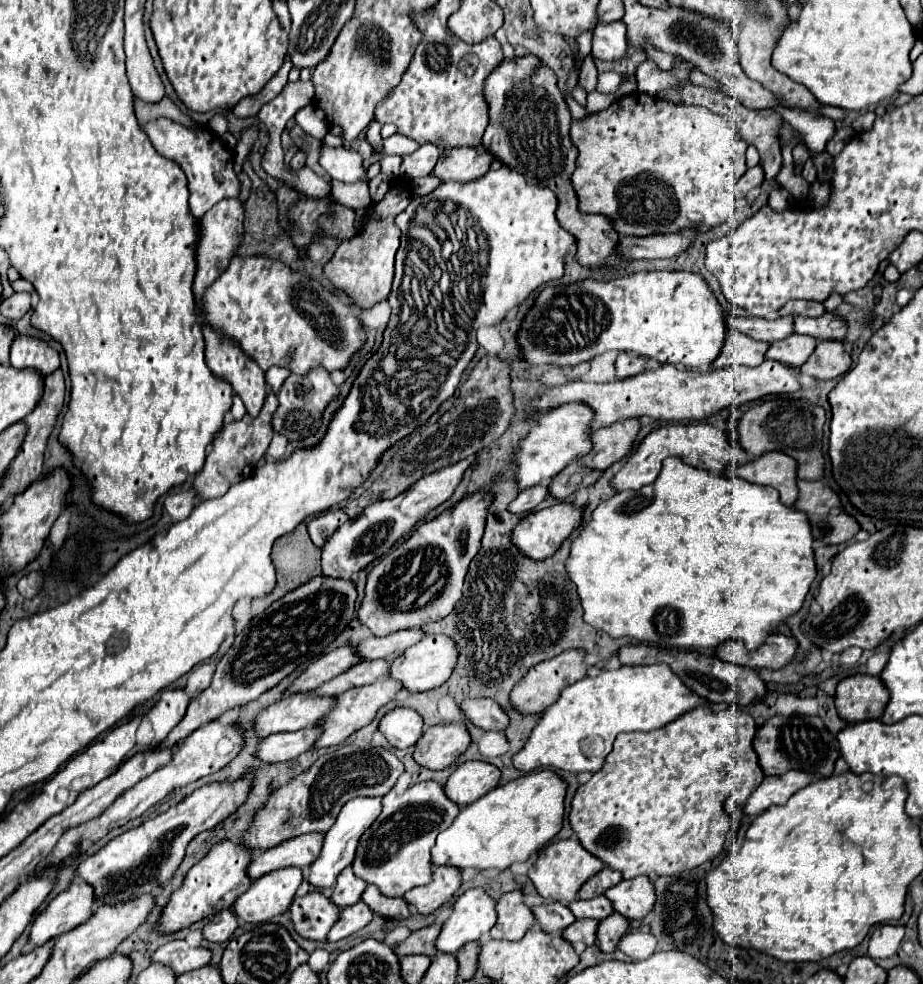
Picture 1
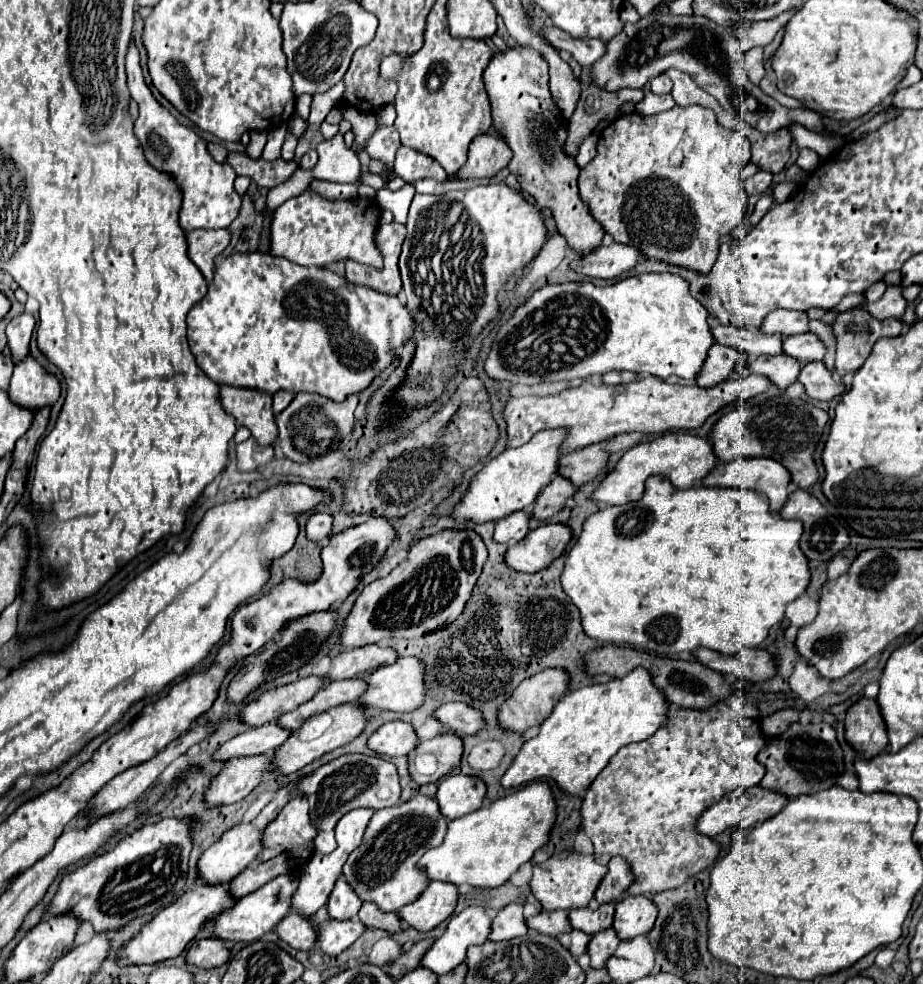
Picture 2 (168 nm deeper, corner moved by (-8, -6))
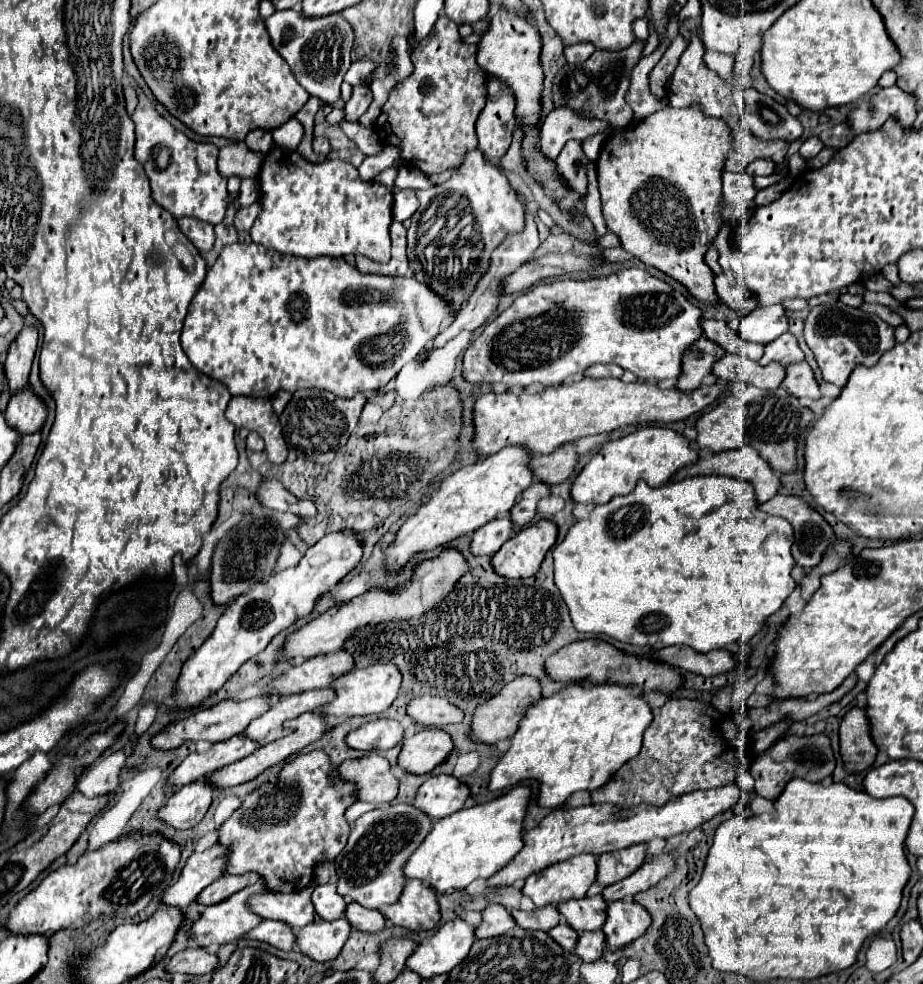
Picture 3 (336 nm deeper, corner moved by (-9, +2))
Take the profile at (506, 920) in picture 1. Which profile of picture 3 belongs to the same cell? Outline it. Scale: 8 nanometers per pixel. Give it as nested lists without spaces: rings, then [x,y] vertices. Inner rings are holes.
[[[490,904],[484,912],[482,912],[482,922],[476,928],[476,938],[494,938],[494,936],[502,936],[508,930],[512,930],[516,924],[512,920],[512,916],[506,912],[504,906],[500,904]]]

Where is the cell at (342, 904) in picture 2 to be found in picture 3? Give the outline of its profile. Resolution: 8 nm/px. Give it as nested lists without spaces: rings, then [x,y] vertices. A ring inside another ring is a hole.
[[[336,884],[316,886],[312,892],[312,904],[316,916],[322,920],[338,920],[346,908],[344,898],[336,892]]]

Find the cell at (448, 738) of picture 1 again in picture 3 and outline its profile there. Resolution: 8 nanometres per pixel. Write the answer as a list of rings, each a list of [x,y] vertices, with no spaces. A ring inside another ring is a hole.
[[[426,728],[408,738],[398,754],[398,766],[410,774],[428,774],[452,752],[452,738],[440,728]]]

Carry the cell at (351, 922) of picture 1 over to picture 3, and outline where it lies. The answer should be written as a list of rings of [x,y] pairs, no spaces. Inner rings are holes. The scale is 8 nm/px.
[[[344,916],[334,922],[314,920],[296,930],[296,948],[316,962],[328,962],[340,954],[350,930],[352,926]]]

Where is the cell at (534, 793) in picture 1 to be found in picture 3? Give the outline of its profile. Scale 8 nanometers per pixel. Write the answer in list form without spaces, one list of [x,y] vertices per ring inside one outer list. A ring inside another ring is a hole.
[[[514,786],[500,798],[490,802],[462,808],[432,824],[430,836],[416,848],[404,864],[408,880],[422,880],[426,886],[444,894],[450,890],[464,890],[476,878],[490,878],[504,868],[516,852],[522,850],[522,820],[530,802],[528,786]]]

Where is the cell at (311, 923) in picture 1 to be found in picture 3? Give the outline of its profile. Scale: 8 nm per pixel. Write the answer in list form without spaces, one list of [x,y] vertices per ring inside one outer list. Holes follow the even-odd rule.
[[[264,920],[260,926],[256,926],[252,932],[248,932],[244,938],[266,942],[284,952],[292,950],[296,944],[296,936],[294,936],[292,928],[288,928],[286,924],[274,922],[274,920]]]

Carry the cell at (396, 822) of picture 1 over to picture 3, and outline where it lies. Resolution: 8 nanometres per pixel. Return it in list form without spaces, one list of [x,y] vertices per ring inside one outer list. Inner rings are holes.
[[[396,804],[388,810],[372,810],[360,816],[352,826],[346,848],[334,860],[340,896],[372,910],[380,910],[382,906],[396,902],[406,884],[402,866],[430,830],[432,820],[412,804]]]

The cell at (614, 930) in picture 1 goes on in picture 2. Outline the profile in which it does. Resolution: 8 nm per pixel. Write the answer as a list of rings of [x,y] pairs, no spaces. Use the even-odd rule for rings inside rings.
[[[615,928],[597,932],[595,936],[591,936],[589,942],[589,956],[591,956],[591,968],[603,968],[603,964],[613,956],[615,948],[619,946],[619,936],[615,932]]]

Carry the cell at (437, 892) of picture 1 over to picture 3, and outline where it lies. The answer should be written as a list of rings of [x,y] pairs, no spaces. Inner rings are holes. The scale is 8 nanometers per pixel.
[[[408,880],[398,902],[386,906],[382,914],[390,924],[408,930],[430,930],[440,920],[436,892],[420,880]]]

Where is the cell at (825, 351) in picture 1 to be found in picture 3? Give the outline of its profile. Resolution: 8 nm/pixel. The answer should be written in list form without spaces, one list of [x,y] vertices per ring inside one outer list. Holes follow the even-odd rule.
[[[806,362],[790,364],[786,368],[786,376],[784,376],[782,384],[796,398],[804,398],[804,396],[814,398],[814,400],[820,398],[820,390],[818,390],[818,384],[814,380],[814,372]]]

